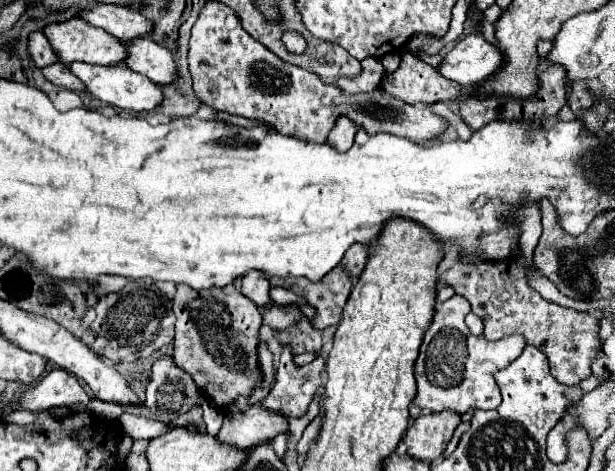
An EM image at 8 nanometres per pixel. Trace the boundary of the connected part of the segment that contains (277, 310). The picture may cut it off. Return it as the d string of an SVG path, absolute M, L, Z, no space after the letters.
M268 304L264 312L264 324L272 326L274 330L288 330L290 326L296 326L302 318L298 304Z

